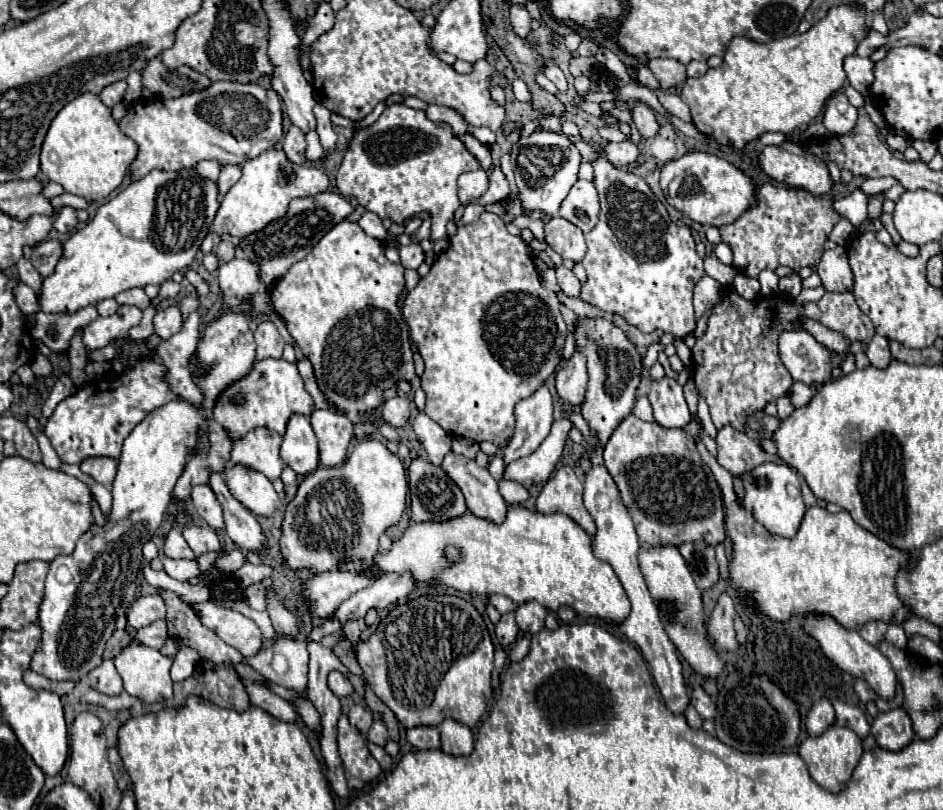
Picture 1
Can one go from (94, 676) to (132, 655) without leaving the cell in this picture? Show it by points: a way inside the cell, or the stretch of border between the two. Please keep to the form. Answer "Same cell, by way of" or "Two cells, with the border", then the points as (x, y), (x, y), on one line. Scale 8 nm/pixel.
Two cells, with the border (114, 660), (116, 669), (118, 670), (120, 677), (122, 678), (124, 690)

